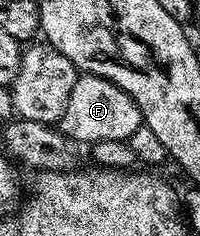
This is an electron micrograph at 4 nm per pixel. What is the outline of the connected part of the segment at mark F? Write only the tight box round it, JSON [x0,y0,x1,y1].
[59,73,142,142]

